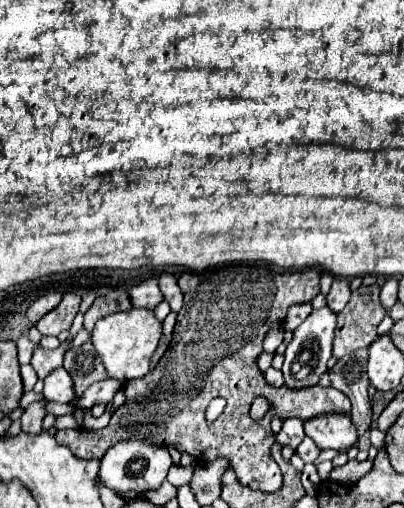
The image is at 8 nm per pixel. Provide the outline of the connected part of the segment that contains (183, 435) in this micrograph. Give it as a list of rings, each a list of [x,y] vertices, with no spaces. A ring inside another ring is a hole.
[[[229,264],[215,270],[207,270],[201,274],[195,272],[183,272],[179,276],[179,286],[185,294],[185,306],[177,314],[177,324],[173,330],[173,340],[165,352],[165,356],[159,360],[157,368],[153,370],[153,388],[157,388],[157,398],[143,400],[143,402],[129,402],[123,404],[113,412],[113,418],[107,428],[103,430],[57,430],[55,438],[65,444],[75,456],[81,458],[103,458],[103,454],[115,446],[121,440],[147,440],[153,444],[173,444],[179,452],[191,454],[195,460],[201,456],[201,460],[209,462],[217,456],[225,456],[229,460],[229,466],[235,470],[239,482],[243,486],[249,486],[253,490],[263,492],[277,492],[283,484],[281,470],[277,462],[271,458],[271,446],[275,442],[275,436],[271,432],[271,418],[291,418],[297,416],[301,420],[309,420],[313,416],[303,414],[327,414],[327,412],[349,412],[351,402],[347,396],[335,388],[303,388],[303,390],[289,390],[289,388],[273,388],[265,382],[263,372],[257,366],[257,356],[263,350],[263,338],[269,328],[275,328],[285,318],[289,306],[311,302],[313,296],[319,294],[319,270],[307,268],[301,272],[275,272],[261,264]],[[215,396],[225,396],[227,404],[223,414],[215,422],[205,420],[205,410],[209,402]],[[257,396],[263,396],[273,404],[273,408],[261,418],[253,420],[249,414],[249,408]]]

